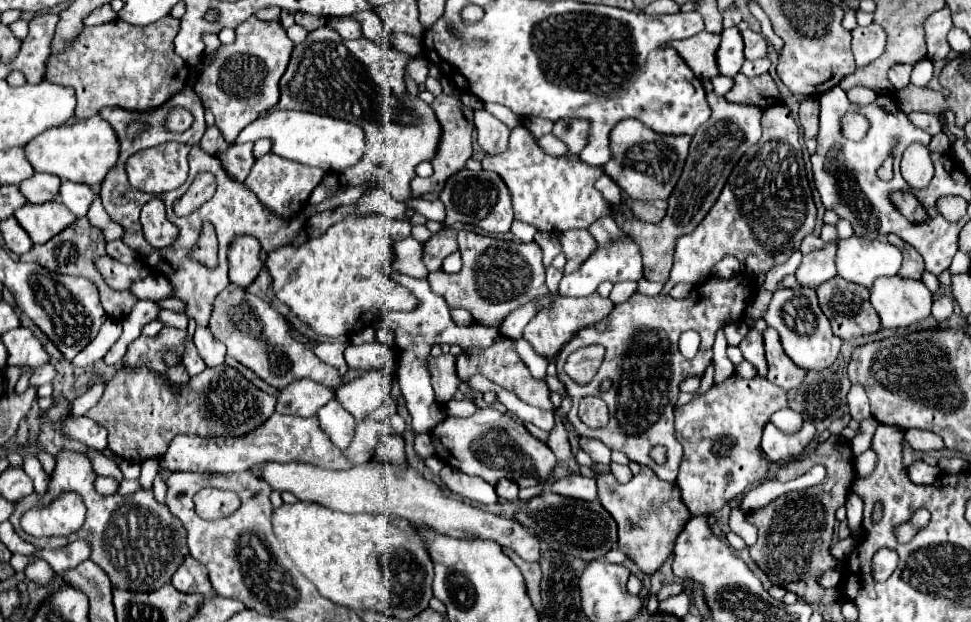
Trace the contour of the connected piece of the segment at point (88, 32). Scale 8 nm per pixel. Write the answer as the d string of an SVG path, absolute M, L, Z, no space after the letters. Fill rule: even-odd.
M171 15L153 25L135 27L121 19L97 27L85 27L67 49L49 57L45 79L75 89L75 117L97 115L105 105L117 105L129 111L147 111L165 103L185 85L187 65L173 53L173 37L179 19Z

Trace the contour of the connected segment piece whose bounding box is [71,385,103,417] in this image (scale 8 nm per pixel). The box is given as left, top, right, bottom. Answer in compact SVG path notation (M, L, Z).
M91 385L81 397L75 399L73 409L71 409L71 415L73 415L73 417L83 417L83 415L95 405L95 401L97 401L101 395L103 395L103 385Z

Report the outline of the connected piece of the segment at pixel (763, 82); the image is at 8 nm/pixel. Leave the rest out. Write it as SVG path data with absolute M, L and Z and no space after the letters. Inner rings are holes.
M737 75L733 89L725 95L731 103L745 103L745 105L757 105L761 109L771 107L781 101L779 91L771 75L759 75L759 77L745 77Z

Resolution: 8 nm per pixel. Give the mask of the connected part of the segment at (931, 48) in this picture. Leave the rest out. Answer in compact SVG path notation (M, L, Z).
M941 9L933 13L925 21L925 41L927 41L927 59L929 61L943 61L951 47L947 43L947 33L953 27L949 9Z

